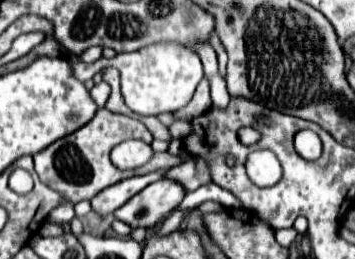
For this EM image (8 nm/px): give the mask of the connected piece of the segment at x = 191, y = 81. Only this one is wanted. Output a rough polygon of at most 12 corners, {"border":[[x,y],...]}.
{"border":[[151,44],[92,64],[69,56],[73,76],[121,72],[127,106],[166,126],[203,78],[177,44]]}

